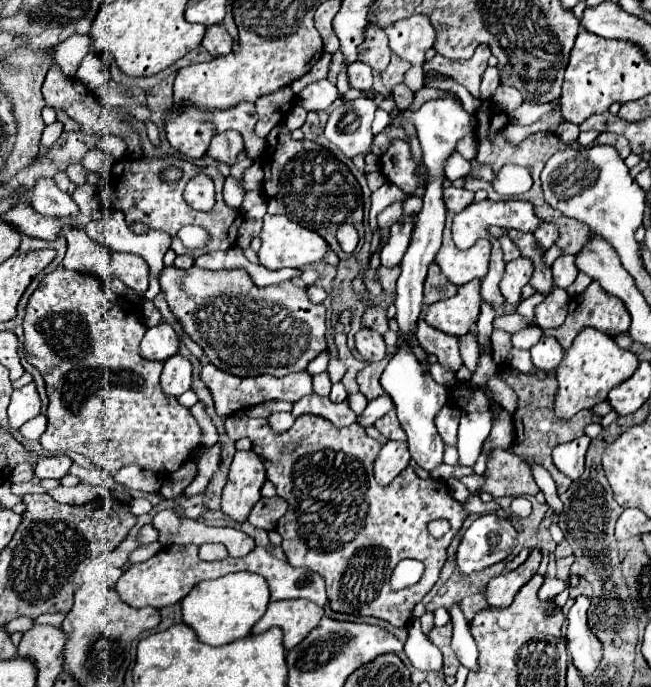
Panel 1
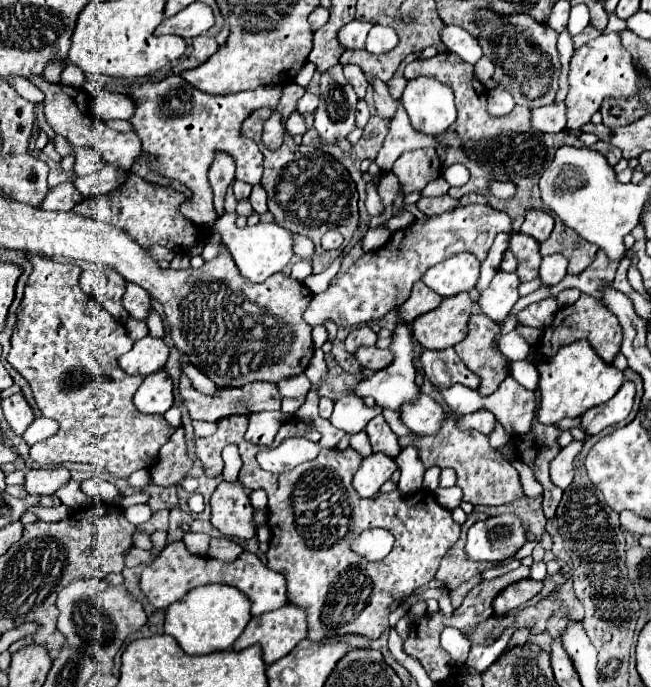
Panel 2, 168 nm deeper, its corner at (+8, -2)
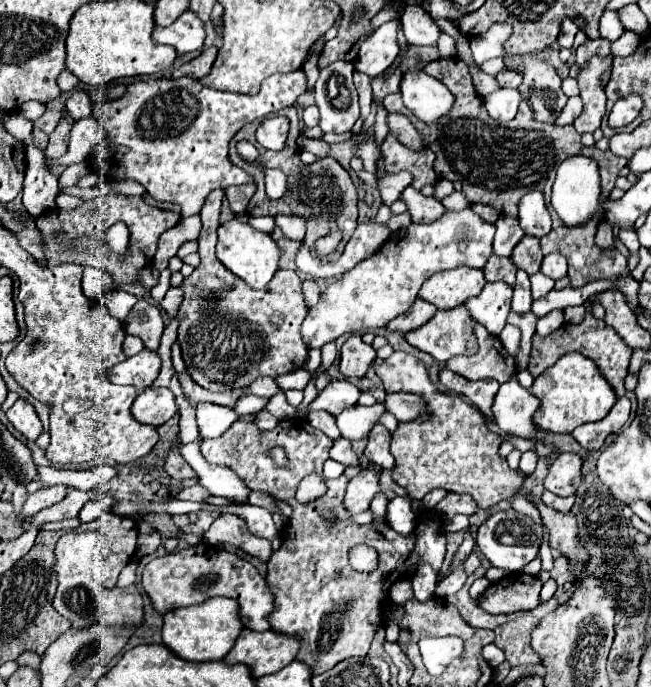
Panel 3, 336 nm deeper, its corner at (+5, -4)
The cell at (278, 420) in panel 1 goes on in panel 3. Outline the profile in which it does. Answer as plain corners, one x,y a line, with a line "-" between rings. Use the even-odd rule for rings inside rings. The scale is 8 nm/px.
261,411
261,413
257,413
257,419
255,419
255,425
257,425
257,429
263,433
263,431
271,431
275,425
279,423
279,419
275,419
275,417
271,417
267,411

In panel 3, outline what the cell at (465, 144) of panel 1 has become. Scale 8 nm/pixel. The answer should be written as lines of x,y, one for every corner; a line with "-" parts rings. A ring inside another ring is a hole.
391,19
377,27
359,47
359,55
355,59
355,69
367,73
369,77
379,75
383,69
387,69
395,57
399,55
399,43
397,43
397,31
399,31
399,19

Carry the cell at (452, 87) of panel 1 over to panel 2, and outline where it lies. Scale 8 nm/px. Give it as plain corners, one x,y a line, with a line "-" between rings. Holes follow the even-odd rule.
392,77
386,85
388,85
388,89
390,89
390,95
392,95
394,99
400,99
400,95
402,95
406,83
408,83
408,81
406,81
404,77

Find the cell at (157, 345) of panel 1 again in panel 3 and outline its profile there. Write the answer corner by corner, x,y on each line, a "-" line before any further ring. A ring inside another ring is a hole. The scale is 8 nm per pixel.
143,349
133,357
127,357
125,361
117,363
109,371
111,383
117,385
133,385
137,389
147,389
159,375
161,369
161,357
157,351

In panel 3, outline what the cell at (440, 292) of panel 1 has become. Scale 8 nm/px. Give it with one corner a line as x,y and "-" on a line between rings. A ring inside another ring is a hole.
417,299
407,313
395,317
387,327
393,329
393,331
407,333
407,331
413,331
413,329
425,325
435,315
435,311
437,311
437,307
433,303
427,303
423,299

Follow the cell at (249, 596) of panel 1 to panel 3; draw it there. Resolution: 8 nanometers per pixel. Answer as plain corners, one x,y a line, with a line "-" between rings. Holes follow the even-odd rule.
211,597
205,603
169,611
163,625
163,643
185,661
221,661
233,649
241,631
239,603
227,597

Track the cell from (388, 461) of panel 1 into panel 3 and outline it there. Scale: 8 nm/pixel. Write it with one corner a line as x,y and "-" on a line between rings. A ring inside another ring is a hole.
371,463
369,467
361,469
347,485
345,493
345,507
355,515
365,509
369,509
371,499
381,491
381,481
379,481
379,467

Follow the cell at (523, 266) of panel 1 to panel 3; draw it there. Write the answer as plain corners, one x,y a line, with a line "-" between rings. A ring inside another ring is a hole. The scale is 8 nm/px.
485,283
477,297
467,299
465,307
477,323
483,323
491,335
499,335
507,325
513,287
507,283

